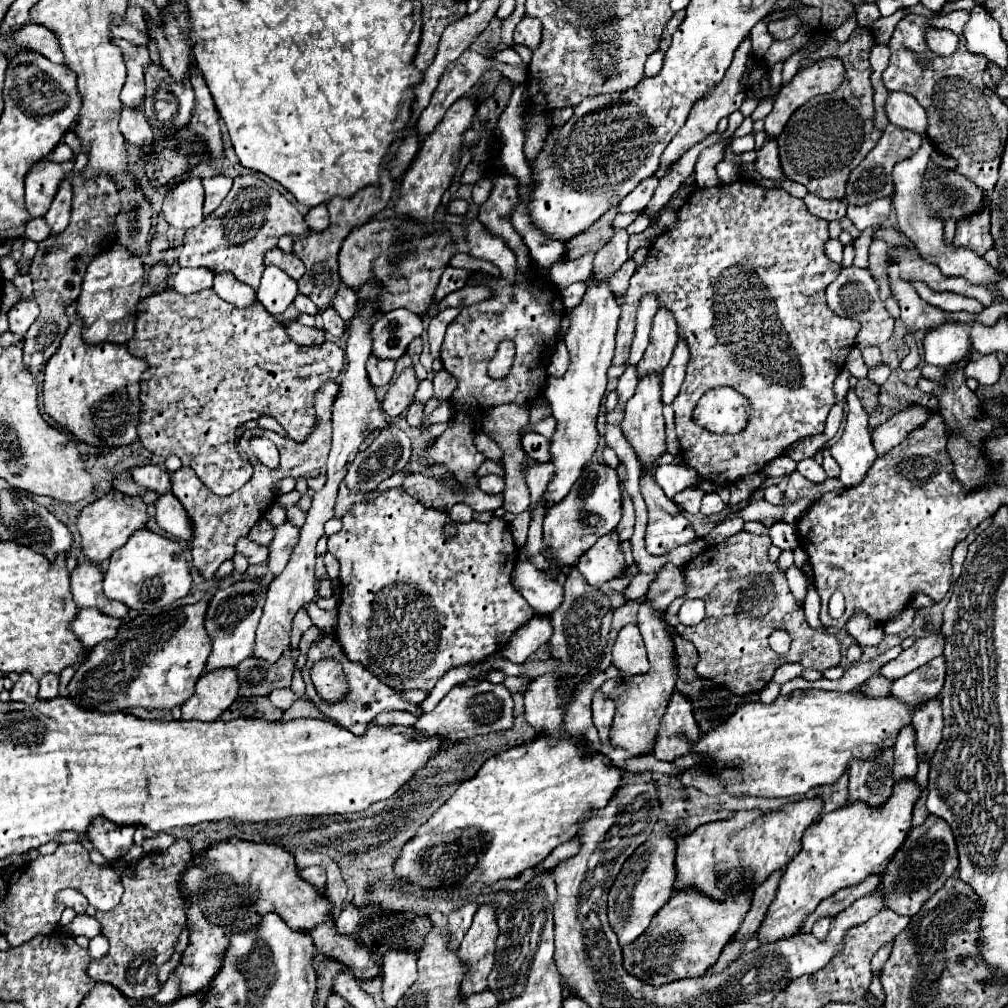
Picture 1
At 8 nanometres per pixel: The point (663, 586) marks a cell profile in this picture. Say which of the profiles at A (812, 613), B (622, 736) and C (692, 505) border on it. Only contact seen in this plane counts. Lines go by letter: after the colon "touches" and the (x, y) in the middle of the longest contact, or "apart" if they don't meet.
A: apart
B: touches (651, 607)
C: apart

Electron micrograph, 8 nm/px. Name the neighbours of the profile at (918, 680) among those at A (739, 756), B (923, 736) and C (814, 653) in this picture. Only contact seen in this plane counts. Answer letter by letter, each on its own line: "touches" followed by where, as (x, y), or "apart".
A: touches (901, 701)
B: touches (926, 700)
C: apart

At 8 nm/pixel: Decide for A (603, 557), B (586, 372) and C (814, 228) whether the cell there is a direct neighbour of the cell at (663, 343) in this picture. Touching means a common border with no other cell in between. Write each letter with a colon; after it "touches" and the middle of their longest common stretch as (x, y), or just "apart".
A: apart
B: apart
C: touches (673, 318)

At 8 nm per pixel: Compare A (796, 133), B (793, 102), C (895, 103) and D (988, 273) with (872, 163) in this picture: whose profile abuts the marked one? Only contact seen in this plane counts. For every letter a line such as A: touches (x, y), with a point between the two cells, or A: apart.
A: touches (859, 163)
B: apart
C: touches (906, 129)
D: touches (899, 161)

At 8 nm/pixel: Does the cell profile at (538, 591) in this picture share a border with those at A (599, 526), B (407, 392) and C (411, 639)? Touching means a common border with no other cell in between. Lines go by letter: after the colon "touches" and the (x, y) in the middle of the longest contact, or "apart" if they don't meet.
A: touches (548, 577)
B: apart
C: touches (519, 591)

